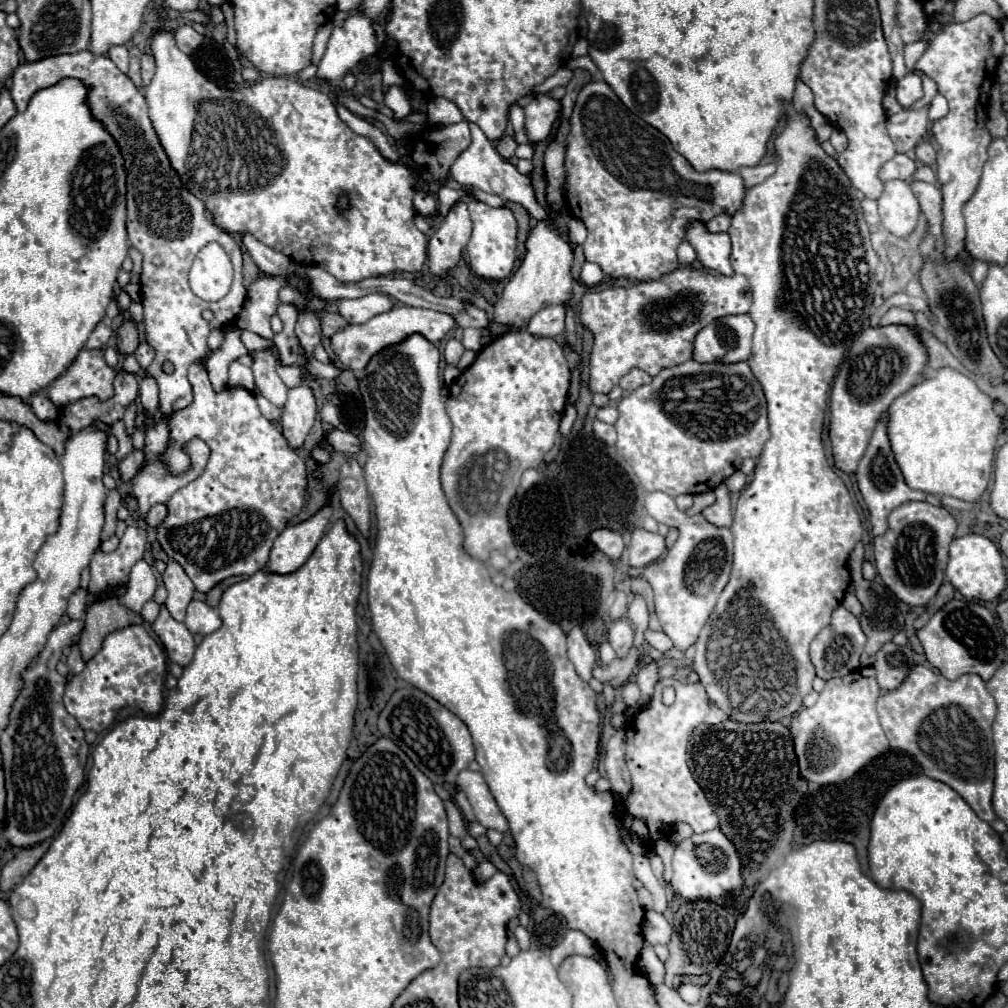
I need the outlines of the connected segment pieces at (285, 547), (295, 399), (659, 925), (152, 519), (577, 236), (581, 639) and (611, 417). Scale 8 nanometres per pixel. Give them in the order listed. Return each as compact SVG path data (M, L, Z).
M323 507L317 515L311 519L289 525L273 543L267 567L269 573L281 573L289 575L297 571L313 553L319 539L323 537L331 517L331 507Z
M307 385L289 389L289 399L281 415L281 427L283 427L283 437L287 439L291 449L303 447L303 441L309 435L315 417L317 417L317 407L313 391Z
M647 911L645 913L645 919L643 919L641 933L653 945L657 945L657 943L667 945L669 943L669 937L671 937L671 925L667 923L667 919L661 913Z
M153 505L153 509L149 509L149 513L145 517L145 523L149 527L157 527L165 519L165 515L167 515L167 507L165 505Z
M571 219L571 223L569 223L569 239L571 239L573 243L583 243L585 237L587 237L587 227L585 227L585 223L579 221L579 219Z
M573 627L567 635L567 653L571 663L575 665L577 673L581 675L581 679L589 681L591 679L591 669L597 663L597 655L595 649L589 645L585 633L581 631L581 627Z
M605 405L605 407L601 407L597 411L597 419L599 421L605 421L605 423L615 423L617 417L619 417L619 413L617 413L617 407L615 405Z

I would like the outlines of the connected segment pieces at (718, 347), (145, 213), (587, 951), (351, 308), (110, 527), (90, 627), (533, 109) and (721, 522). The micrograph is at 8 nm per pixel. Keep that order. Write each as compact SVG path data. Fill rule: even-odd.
M749 315L719 317L695 335L693 359L701 363L747 361L753 329L755 325Z
M81 51L73 55L47 57L35 63L21 63L13 73L11 85L11 97L17 105L17 111L25 111L29 99L37 91L53 87L67 77L79 79L89 89L87 105L91 117L105 125L105 131L117 141L123 155L123 165L127 171L127 233L129 243L143 253L141 303L145 309L147 343L155 349L155 359L147 373L157 379L159 405L163 415L169 415L171 411L183 409L193 401L187 369L191 363L197 363L201 357L209 355L209 333L233 323L241 311L247 295L241 277L241 249L229 233L207 217L205 203L183 185L149 121L145 95L113 65L109 57L93 57L91 53ZM211 241L217 241L227 251L235 267L231 291L217 303L207 303L193 295L187 281L195 255ZM167 363L173 371L163 371Z
M569 929L565 939L561 941L561 945L551 949L551 963L555 967L559 967L559 963L569 957L569 955L589 955L589 957L597 957L599 947L595 945L595 941L591 941L589 937L585 937L585 933L577 931L577 929Z
M365 295L359 299L345 299L339 301L339 313L349 321L349 323L365 323L375 315L387 313L393 309L393 301L387 295Z
M109 491L107 499L105 499L105 525L103 525L103 533L101 533L101 541L109 539L115 533L115 525L117 525L117 509L121 505L121 495L117 491Z
M109 597L103 601L95 601L87 607L83 631L79 635L79 649L83 653L83 659L89 661L99 649L103 639L125 625L137 623L139 615L131 609L125 609L117 597Z
M539 95L525 107L525 129L531 143L549 137L553 123L559 119L559 101L551 95Z
M725 483L717 485L715 487L715 493L717 493L717 501L709 507L705 507L701 513L703 517L711 523L711 525L717 525L717 527L731 527L731 503L729 503L729 489L725 487Z

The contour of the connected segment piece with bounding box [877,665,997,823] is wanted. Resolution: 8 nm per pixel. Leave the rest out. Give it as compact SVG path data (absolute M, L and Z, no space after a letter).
M917 665L909 671L909 677L903 681L903 685L895 691L889 691L879 697L877 701L877 713L881 727L889 739L889 745L893 749L907 751L913 755L921 767L923 773L931 779L937 779L951 789L955 789L981 817L983 821L991 823L995 819L995 813L991 809L991 793L993 793L993 737L991 737L991 725L997 713L995 699L985 689L985 683L979 675L961 675L955 681L945 679L937 671L925 665Z

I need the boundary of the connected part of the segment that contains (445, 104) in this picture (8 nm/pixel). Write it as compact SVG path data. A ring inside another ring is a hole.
M439 97L429 101L427 117L429 117L431 125L453 125L453 123L459 123L463 119L463 115L455 107L455 103L451 103L447 99L439 99Z

